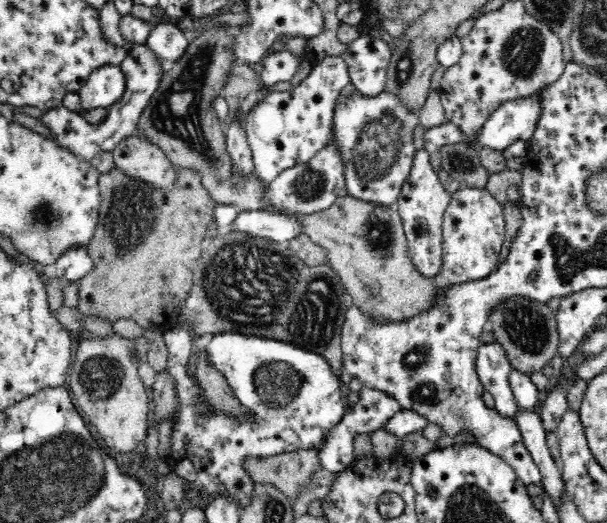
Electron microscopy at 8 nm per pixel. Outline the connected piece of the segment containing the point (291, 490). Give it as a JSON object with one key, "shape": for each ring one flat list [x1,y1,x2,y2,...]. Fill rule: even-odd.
{"shape":[[304,447,269,455,243,455,239,466,252,481,270,481,278,485,292,501,299,489,304,488,310,474,321,468,315,449]]}

